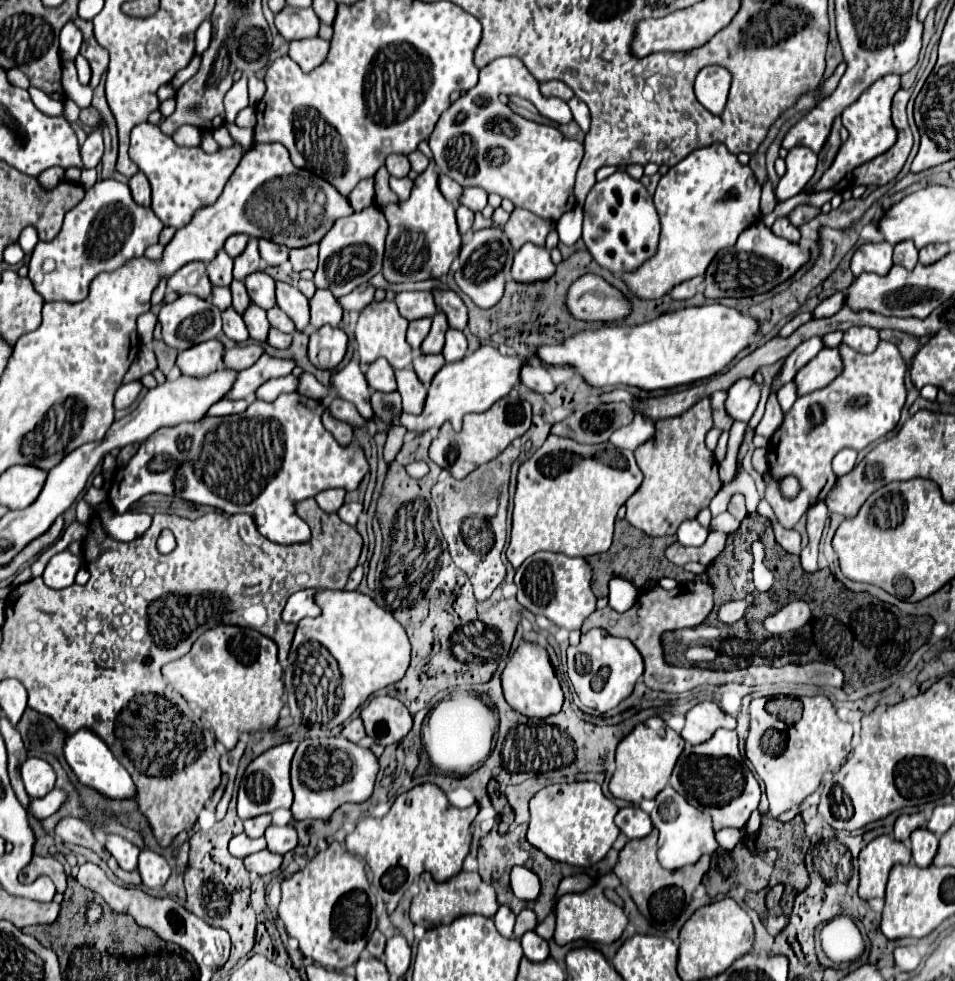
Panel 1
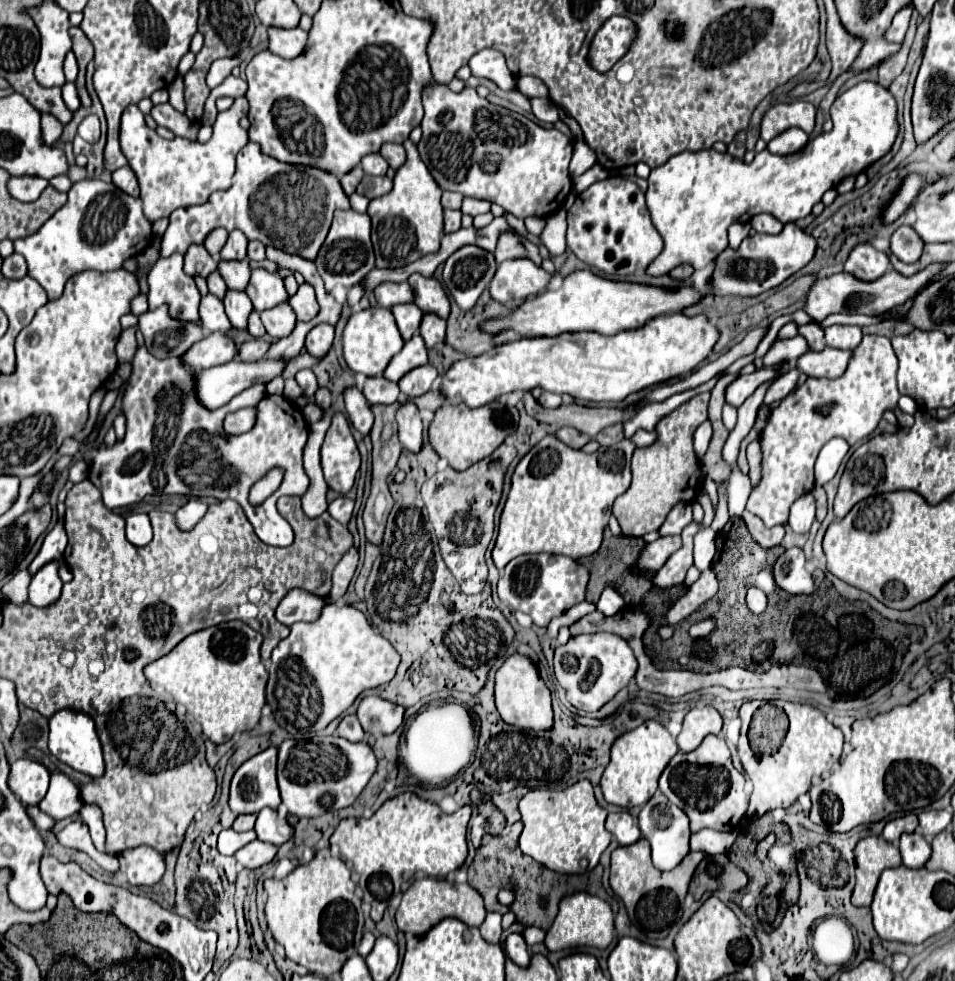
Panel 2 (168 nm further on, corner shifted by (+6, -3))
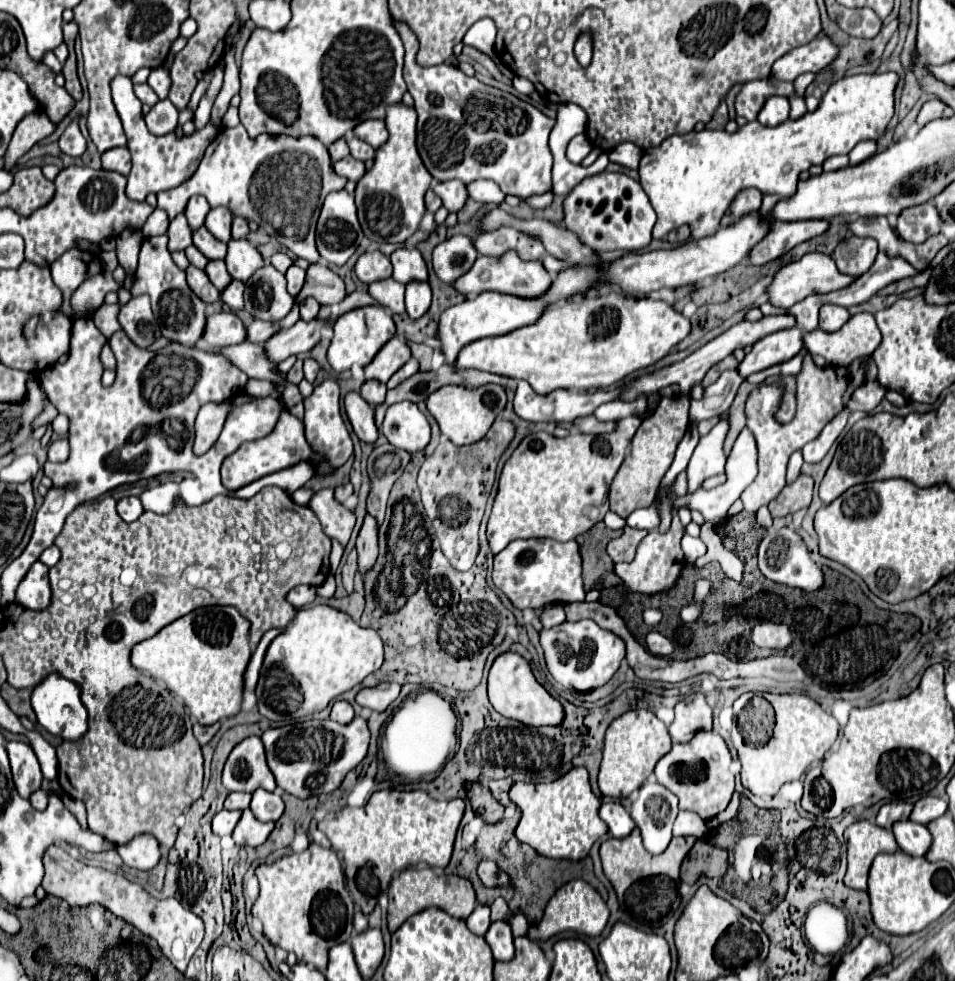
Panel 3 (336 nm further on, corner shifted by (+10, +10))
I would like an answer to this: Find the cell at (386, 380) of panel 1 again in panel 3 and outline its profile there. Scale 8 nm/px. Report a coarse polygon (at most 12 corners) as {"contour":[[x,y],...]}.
{"contour":[[376,380],[364,382],[362,398],[370,406],[378,406],[386,398],[386,384]]}

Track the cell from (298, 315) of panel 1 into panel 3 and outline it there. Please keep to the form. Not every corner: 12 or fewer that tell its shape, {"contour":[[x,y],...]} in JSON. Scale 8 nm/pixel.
{"contour":[[246,238],[228,242],[224,262],[232,278],[246,282],[262,256]]}

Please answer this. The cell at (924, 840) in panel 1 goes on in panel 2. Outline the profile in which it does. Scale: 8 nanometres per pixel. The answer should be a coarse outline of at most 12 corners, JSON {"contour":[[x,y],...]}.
{"contour":[[906,833],[900,839],[902,863],[920,869],[930,857],[930,843]]}

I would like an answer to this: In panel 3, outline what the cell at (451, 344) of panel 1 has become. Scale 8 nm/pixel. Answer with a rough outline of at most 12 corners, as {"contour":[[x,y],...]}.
{"contour":[[428,282],[406,284],[406,312],[420,318],[432,302]]}

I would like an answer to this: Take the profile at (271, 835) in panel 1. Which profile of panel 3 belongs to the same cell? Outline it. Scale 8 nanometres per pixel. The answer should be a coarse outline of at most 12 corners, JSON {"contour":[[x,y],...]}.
{"contour":[[258,788],[250,808],[262,822],[276,822],[284,812],[278,794]]}

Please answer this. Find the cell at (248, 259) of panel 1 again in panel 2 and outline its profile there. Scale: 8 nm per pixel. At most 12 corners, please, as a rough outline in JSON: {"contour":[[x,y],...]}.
{"contour":[[232,231],[220,251],[226,261],[246,259],[248,247],[242,231]]}

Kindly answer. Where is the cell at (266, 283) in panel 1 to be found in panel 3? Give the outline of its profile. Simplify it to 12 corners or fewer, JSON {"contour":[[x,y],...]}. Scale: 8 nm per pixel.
{"contour":[[204,226],[192,230],[192,242],[210,260],[224,260],[226,244]]}

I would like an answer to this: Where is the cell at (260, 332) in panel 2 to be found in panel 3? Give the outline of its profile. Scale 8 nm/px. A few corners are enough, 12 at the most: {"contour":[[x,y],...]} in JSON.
{"contour":[[232,280],[220,290],[220,300],[232,310],[244,304],[244,284]]}

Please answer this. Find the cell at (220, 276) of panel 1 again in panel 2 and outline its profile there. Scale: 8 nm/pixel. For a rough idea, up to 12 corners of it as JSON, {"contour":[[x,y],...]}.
{"contour":[[192,245],[184,255],[184,271],[192,277],[218,271],[206,247]]}

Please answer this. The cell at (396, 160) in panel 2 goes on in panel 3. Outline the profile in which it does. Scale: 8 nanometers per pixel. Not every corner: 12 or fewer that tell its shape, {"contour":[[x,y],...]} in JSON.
{"contour":[[382,120],[360,122],[354,136],[370,146],[382,146],[388,138]]}

